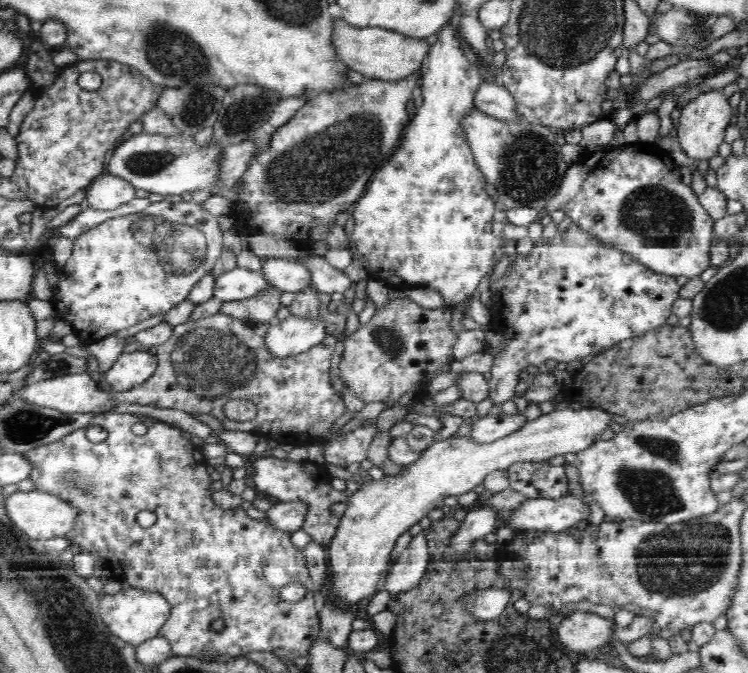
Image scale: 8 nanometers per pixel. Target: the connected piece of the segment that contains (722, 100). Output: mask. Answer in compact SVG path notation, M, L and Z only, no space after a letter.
M718 88L700 90L696 98L692 98L680 108L677 128L680 148L696 161L702 158L708 160L718 154L718 145L723 142L724 129L730 124L730 118L732 118L732 106L730 106L728 98Z

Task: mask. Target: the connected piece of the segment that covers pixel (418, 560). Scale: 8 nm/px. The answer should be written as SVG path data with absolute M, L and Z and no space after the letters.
M424 531L416 534L400 554L396 565L392 566L384 588L391 594L398 591L408 590L413 587L425 573L429 562L429 547L427 544L427 534Z

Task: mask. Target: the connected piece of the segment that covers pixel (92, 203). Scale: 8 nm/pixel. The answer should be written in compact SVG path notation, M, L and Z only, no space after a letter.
M105 170L86 189L84 206L110 212L134 200L136 189L122 175Z

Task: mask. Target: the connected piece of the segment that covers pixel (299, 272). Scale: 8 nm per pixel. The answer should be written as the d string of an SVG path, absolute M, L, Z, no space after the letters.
M288 258L264 259L262 273L266 280L282 287L283 291L298 292L311 281L311 272L302 263Z

